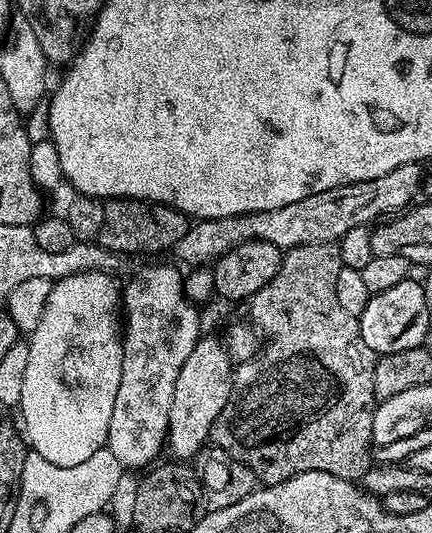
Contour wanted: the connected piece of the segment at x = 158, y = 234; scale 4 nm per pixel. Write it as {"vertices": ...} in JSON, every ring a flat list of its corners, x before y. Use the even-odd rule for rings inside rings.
{"vertices":[[115,198,105,202,105,215,99,245,113,254,128,256,128,254,161,254,164,250,172,251,183,240,190,228,186,215,180,214,171,206,162,202,140,202,138,198]]}

